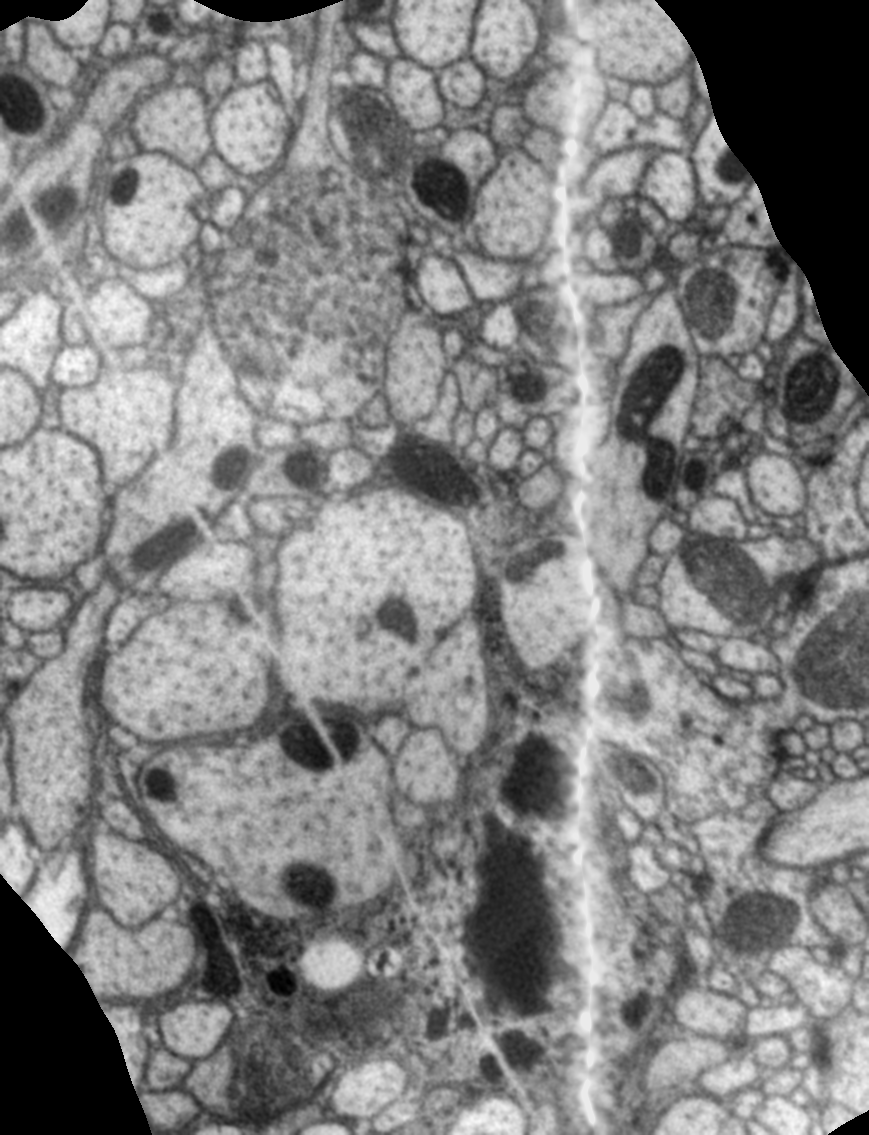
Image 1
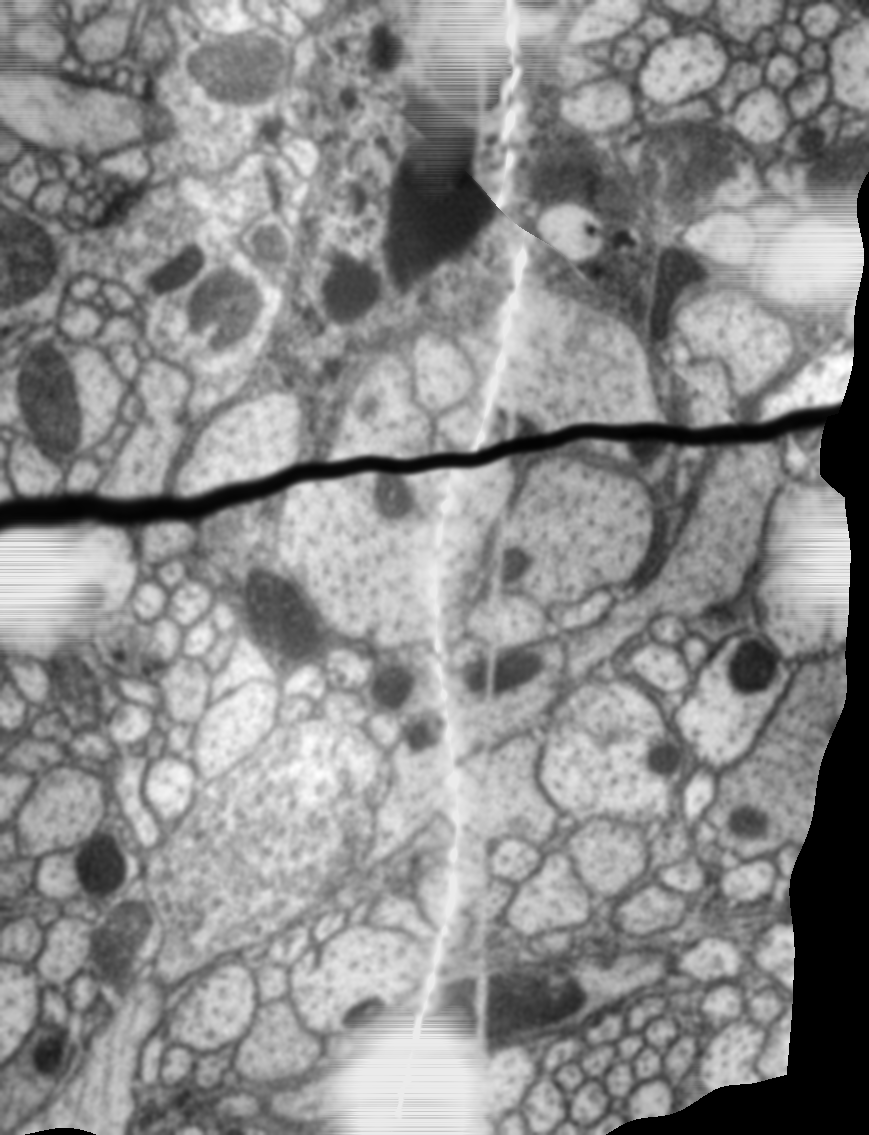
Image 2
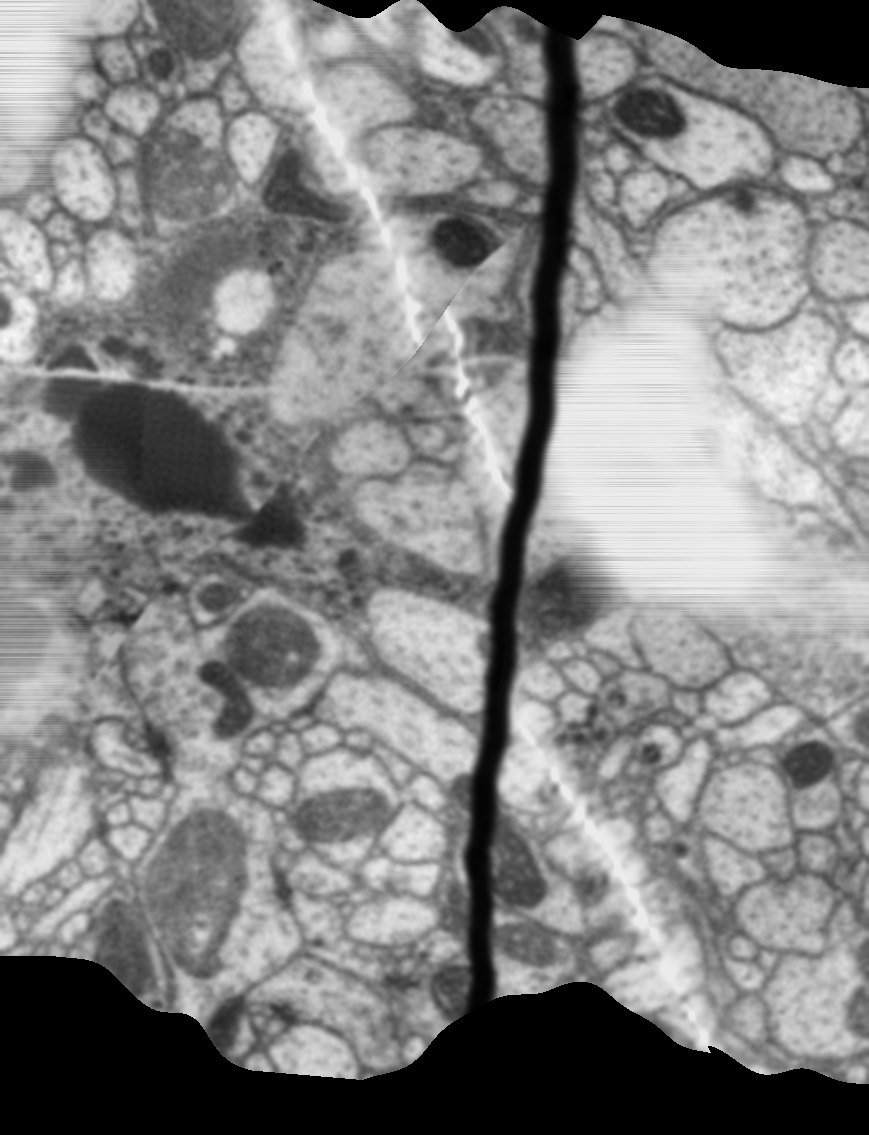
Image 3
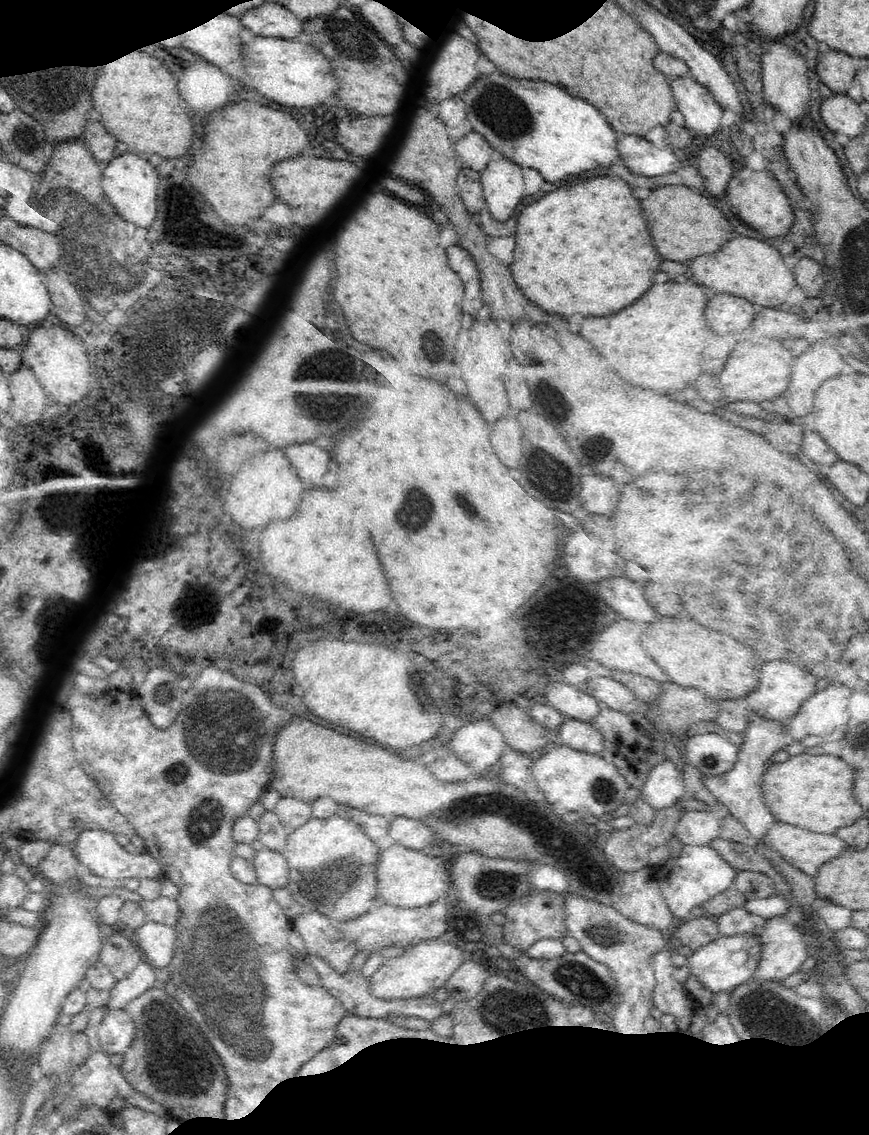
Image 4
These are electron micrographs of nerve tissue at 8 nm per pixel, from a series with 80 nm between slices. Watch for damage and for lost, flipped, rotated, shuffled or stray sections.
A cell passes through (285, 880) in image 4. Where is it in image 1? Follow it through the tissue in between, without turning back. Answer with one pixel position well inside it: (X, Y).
(749, 655)

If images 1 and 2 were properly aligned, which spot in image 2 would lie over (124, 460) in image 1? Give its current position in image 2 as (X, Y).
(519, 758)

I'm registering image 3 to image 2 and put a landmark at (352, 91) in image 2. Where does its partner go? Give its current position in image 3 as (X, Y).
(40, 531)

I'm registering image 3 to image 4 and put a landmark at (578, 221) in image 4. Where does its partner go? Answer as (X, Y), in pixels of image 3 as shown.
(727, 235)

